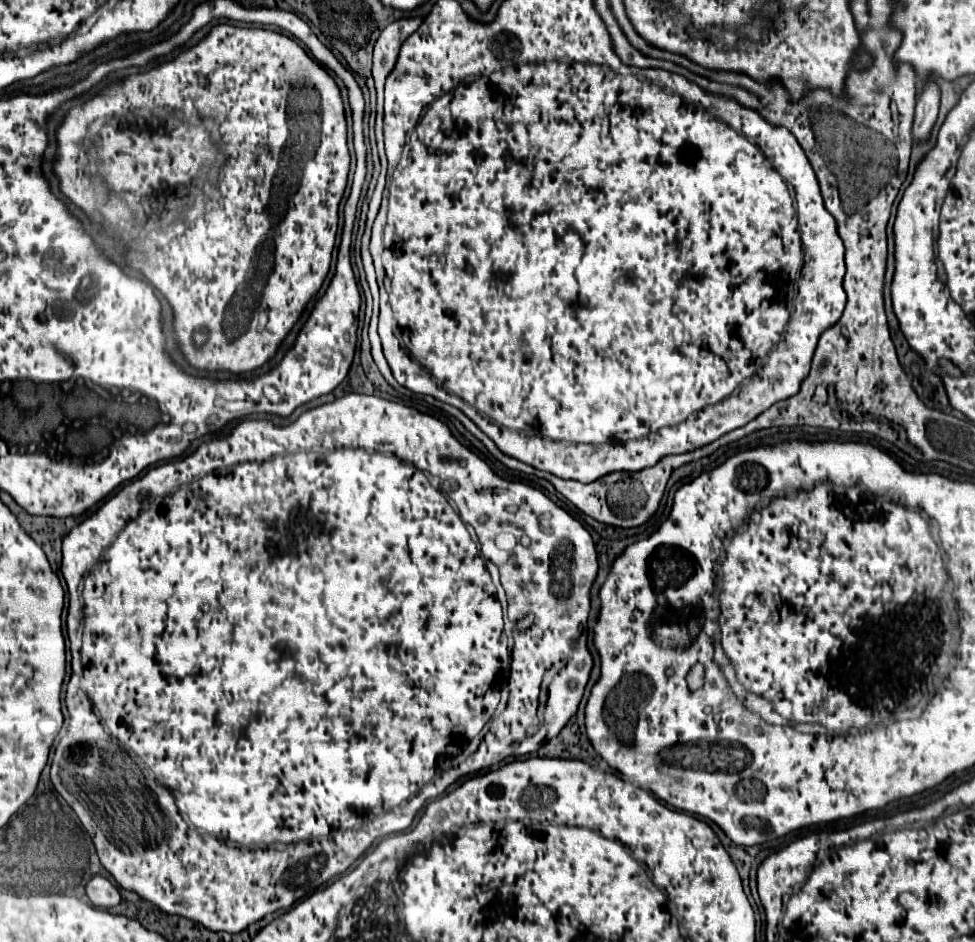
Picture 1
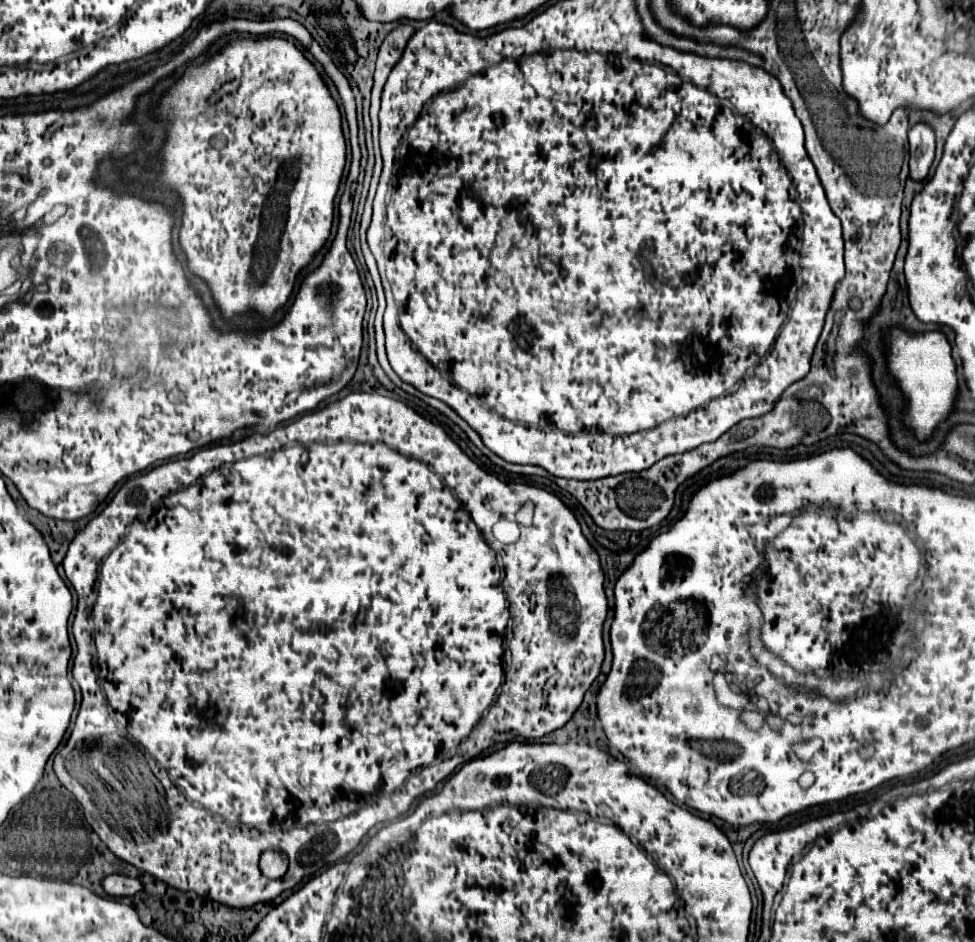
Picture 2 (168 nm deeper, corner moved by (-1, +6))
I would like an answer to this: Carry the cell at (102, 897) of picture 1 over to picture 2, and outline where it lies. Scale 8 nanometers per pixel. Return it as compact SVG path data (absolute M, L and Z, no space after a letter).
M111 874L103 880L103 888L111 896L133 896L139 890L143 890L143 884L139 878L129 878L121 874Z

